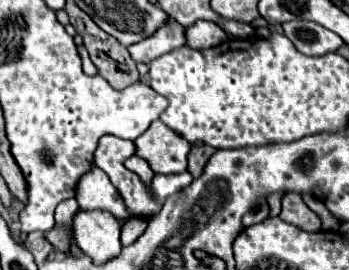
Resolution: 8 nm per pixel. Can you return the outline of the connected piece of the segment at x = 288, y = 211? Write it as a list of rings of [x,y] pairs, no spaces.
[[[298,193],[284,195],[280,219],[286,223],[292,223],[304,231],[320,231],[322,229],[320,217],[306,207],[306,203],[302,201],[302,197]]]

